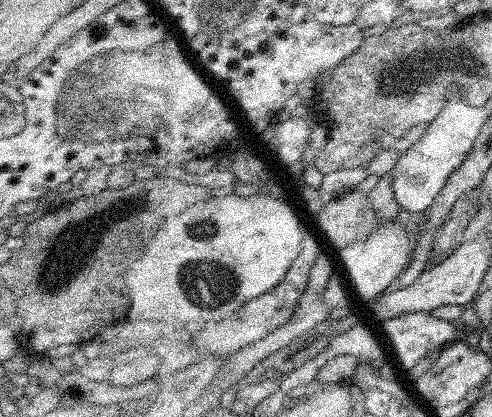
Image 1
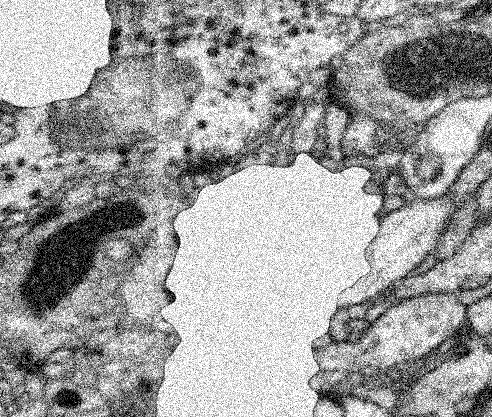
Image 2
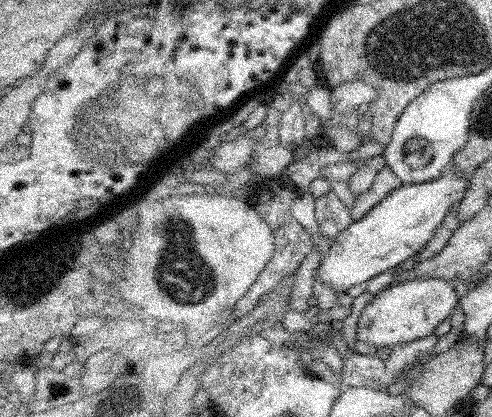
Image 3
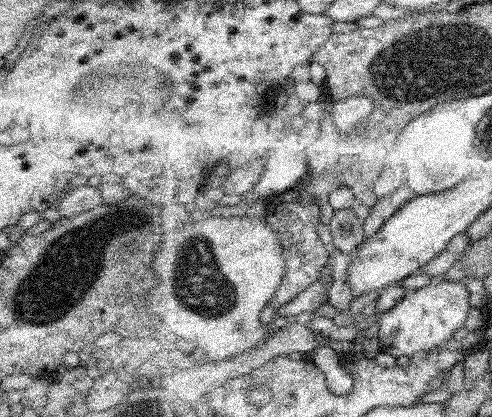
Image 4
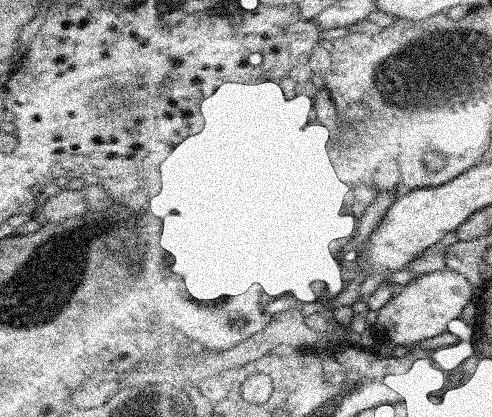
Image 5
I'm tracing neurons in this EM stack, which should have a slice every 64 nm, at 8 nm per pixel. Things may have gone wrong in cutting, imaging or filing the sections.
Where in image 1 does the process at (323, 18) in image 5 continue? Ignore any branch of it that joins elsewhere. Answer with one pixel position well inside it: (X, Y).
(385, 9)

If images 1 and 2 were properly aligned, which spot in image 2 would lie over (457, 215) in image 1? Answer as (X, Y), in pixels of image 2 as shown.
(471, 204)

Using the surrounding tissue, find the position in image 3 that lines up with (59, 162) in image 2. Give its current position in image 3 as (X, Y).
(74, 183)

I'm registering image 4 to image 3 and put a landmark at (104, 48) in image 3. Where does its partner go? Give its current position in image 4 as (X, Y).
(83, 30)

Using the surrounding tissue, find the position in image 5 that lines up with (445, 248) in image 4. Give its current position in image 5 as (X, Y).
(443, 242)

